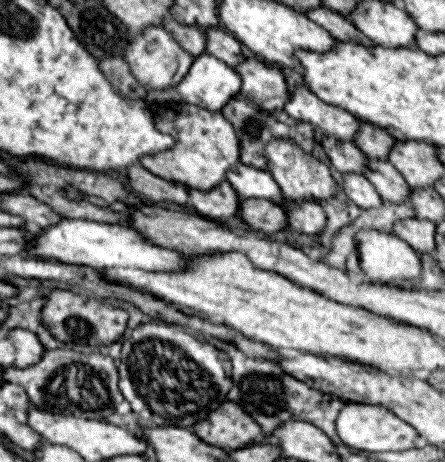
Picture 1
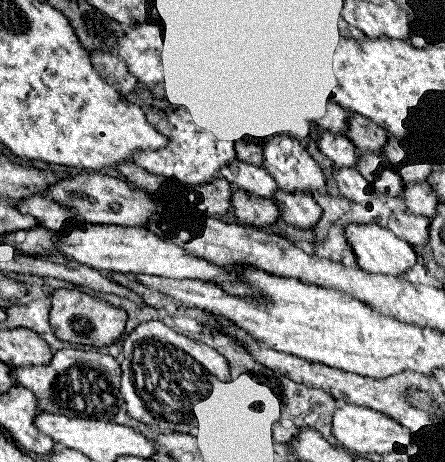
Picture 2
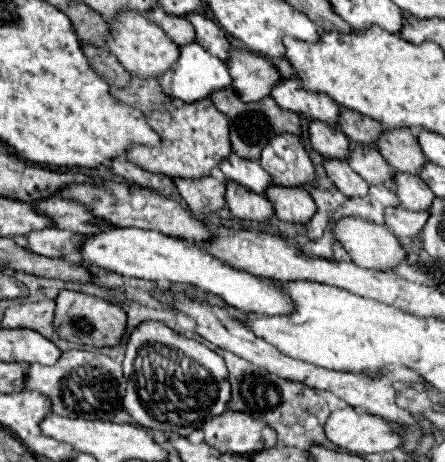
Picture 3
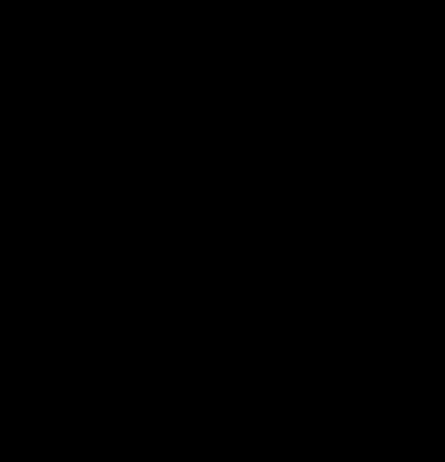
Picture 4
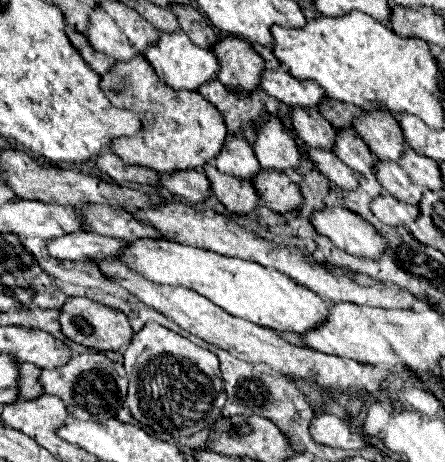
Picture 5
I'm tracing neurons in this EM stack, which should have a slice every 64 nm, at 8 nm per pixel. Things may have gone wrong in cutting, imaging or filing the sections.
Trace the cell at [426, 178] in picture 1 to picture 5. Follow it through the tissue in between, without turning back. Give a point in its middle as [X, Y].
[380, 132]

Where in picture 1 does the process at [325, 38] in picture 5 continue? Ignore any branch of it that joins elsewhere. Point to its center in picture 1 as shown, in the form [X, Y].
[412, 96]

